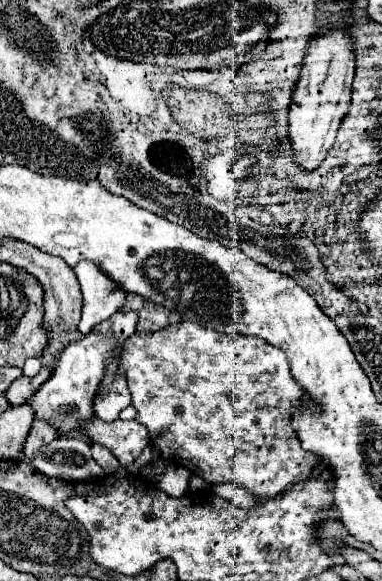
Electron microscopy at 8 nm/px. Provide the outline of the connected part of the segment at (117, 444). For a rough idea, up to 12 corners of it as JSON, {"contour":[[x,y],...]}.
{"contour":[[139,421],[83,423],[93,443],[105,445],[121,465],[149,443]]}

